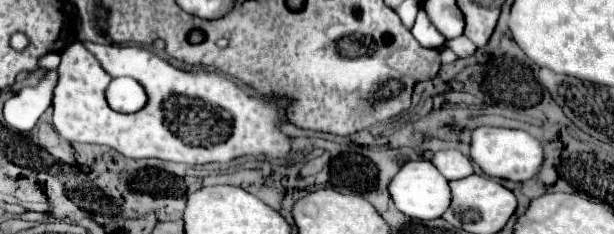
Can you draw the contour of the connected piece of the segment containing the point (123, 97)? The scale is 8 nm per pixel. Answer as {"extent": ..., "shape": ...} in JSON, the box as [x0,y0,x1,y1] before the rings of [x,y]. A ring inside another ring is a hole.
{"extent":[106,78,148,114],"shape":[[[114,78],[108,86],[106,100],[112,110],[132,114],[146,106],[148,96],[144,92],[144,86],[134,78]]]}

